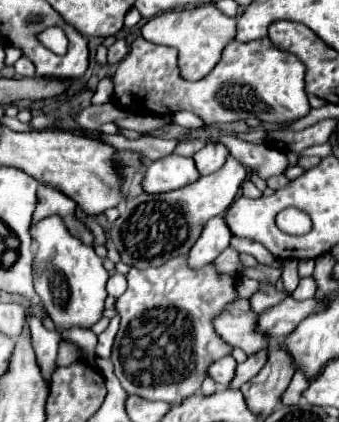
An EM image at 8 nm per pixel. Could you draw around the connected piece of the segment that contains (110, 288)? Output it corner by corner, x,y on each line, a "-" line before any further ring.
113,274
109,280
107,280
107,294
113,296
113,298
119,298
127,288
127,282
125,282
125,276
121,274

